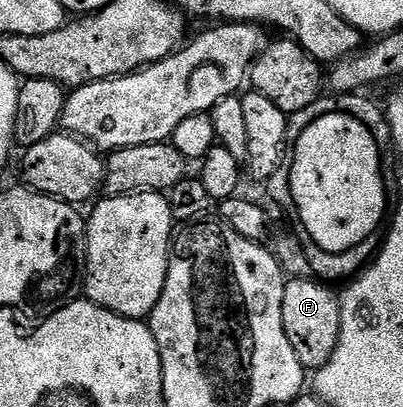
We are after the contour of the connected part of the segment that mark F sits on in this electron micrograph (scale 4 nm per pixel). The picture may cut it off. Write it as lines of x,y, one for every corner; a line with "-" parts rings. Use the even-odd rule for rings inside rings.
290,279
284,289
284,305
282,306
282,316
284,317
284,333
288,333
288,342
292,349
296,349
296,357
300,365
305,367
307,372
317,373
321,367
330,363
332,353
340,341
340,313
342,305
337,294
333,295
331,289
325,282
308,279

